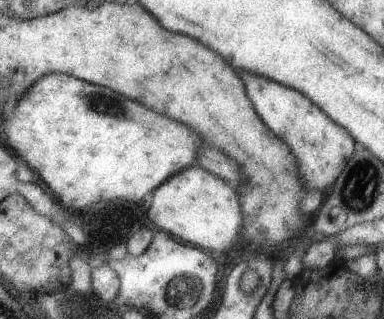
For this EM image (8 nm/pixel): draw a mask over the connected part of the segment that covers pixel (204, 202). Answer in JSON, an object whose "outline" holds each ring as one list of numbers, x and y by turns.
{"outline":[[191,164,176,172,155,188,147,214,151,222,157,224,161,230,179,241,194,247,201,246,203,250,225,252,243,239,243,214,235,194,235,186,198,164]]}

